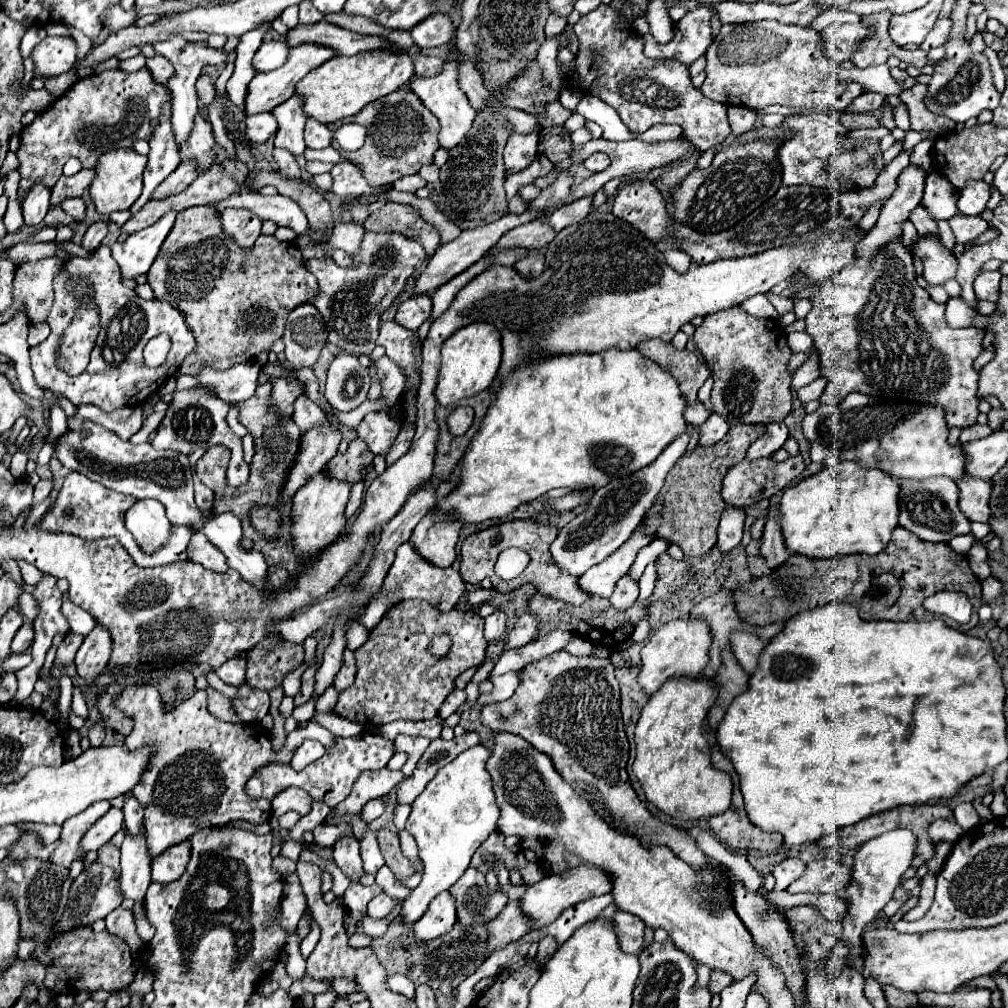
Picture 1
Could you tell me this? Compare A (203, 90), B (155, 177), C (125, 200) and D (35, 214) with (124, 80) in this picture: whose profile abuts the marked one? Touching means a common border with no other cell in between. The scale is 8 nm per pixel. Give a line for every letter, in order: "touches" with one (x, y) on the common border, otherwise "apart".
A: apart
B: touches (158, 120)
C: touches (111, 151)
D: touches (32, 185)

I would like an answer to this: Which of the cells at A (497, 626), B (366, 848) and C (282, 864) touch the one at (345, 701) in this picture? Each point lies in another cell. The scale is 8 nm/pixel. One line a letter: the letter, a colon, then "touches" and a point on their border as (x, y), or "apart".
A: touches (483, 632)
B: apart
C: apart

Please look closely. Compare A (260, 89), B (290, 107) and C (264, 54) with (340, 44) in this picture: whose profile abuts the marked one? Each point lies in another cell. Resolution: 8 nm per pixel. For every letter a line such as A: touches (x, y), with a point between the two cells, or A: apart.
A: touches (316, 44)
B: apart
C: touches (286, 42)

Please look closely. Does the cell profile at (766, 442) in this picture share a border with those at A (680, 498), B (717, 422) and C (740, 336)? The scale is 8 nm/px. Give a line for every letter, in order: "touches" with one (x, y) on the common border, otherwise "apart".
A: touches (753, 442)
B: apart
C: touches (774, 421)

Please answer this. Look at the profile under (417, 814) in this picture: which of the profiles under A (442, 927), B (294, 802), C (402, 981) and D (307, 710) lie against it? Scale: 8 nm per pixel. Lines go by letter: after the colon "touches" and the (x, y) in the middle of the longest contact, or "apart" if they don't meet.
A: touches (427, 906)
B: apart
C: apart
D: apart

